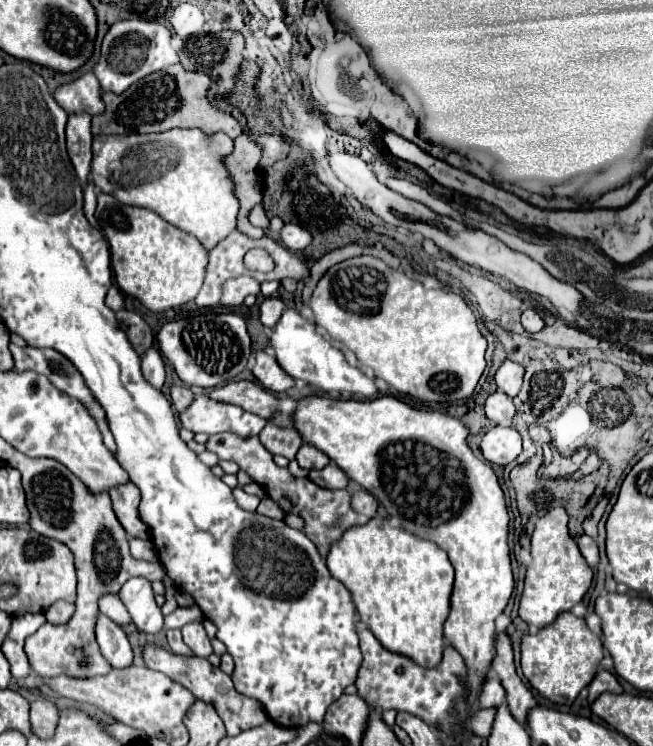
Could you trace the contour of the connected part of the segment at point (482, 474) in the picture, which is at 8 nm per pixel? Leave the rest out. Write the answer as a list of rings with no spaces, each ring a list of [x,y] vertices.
[[[310,395],[310,397],[304,397],[304,399],[298,399],[296,401],[296,409],[292,413],[292,423],[294,423],[294,429],[298,431],[298,435],[302,437],[304,443],[308,445],[314,445],[316,449],[324,451],[334,463],[338,463],[338,467],[348,475],[348,479],[360,483],[368,493],[372,493],[382,505],[384,509],[388,511],[388,515],[396,517],[400,521],[400,525],[414,533],[416,537],[420,539],[426,539],[426,541],[432,541],[436,543],[438,547],[442,547],[448,557],[450,557],[450,563],[456,571],[456,581],[454,581],[454,589],[452,589],[452,599],[450,599],[450,615],[444,623],[444,639],[464,657],[464,663],[466,663],[466,675],[462,677],[462,687],[466,687],[470,699],[478,699],[478,693],[482,689],[482,679],[486,679],[488,671],[490,671],[490,665],[492,665],[492,659],[494,659],[494,643],[496,643],[496,627],[494,627],[494,621],[496,617],[504,611],[504,607],[508,605],[508,599],[514,591],[514,579],[512,579],[512,567],[510,567],[510,549],[508,549],[508,511],[506,511],[506,501],[504,501],[504,493],[500,489],[500,483],[498,483],[498,477],[496,473],[492,471],[490,463],[484,463],[480,461],[472,449],[466,445],[466,435],[468,435],[468,429],[454,417],[450,415],[444,415],[440,411],[418,411],[418,409],[412,409],[410,405],[406,405],[404,401],[396,399],[396,397],[378,397],[374,401],[336,401],[336,399],[328,399],[328,397],[316,397],[316,395]]]

